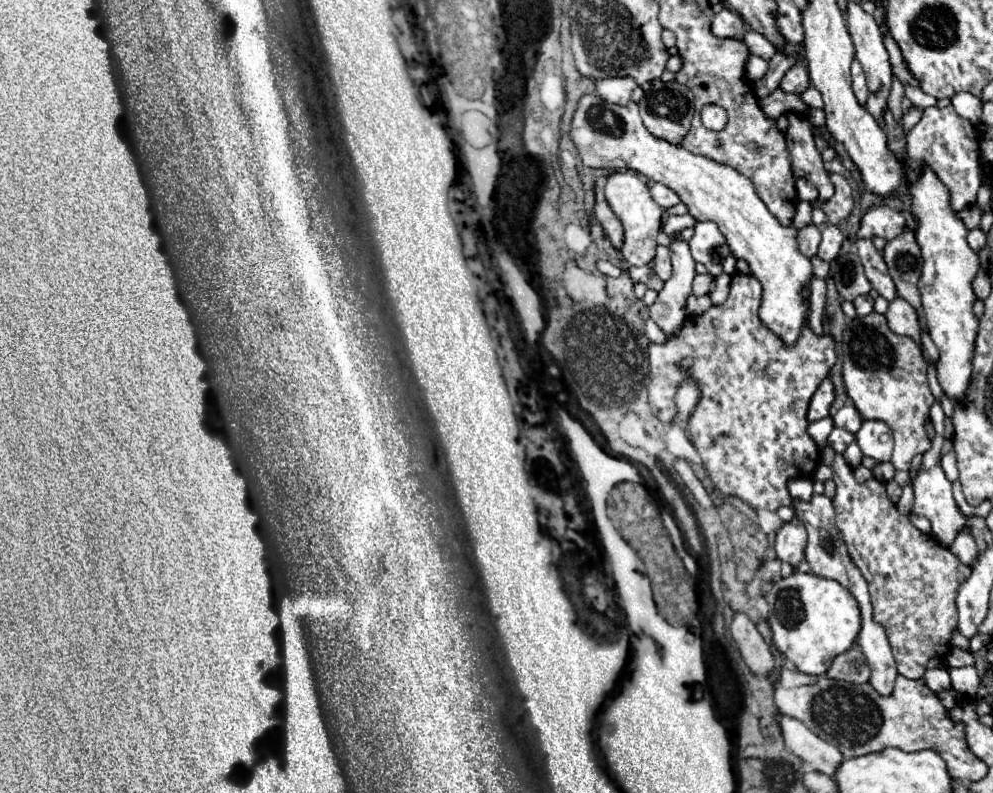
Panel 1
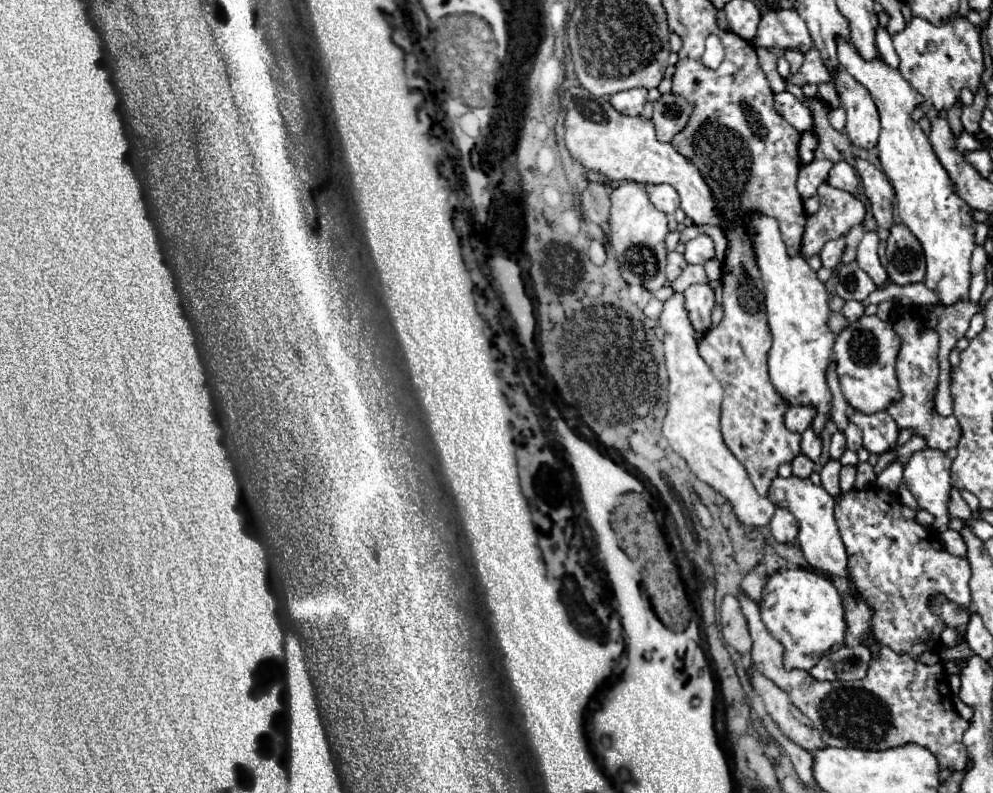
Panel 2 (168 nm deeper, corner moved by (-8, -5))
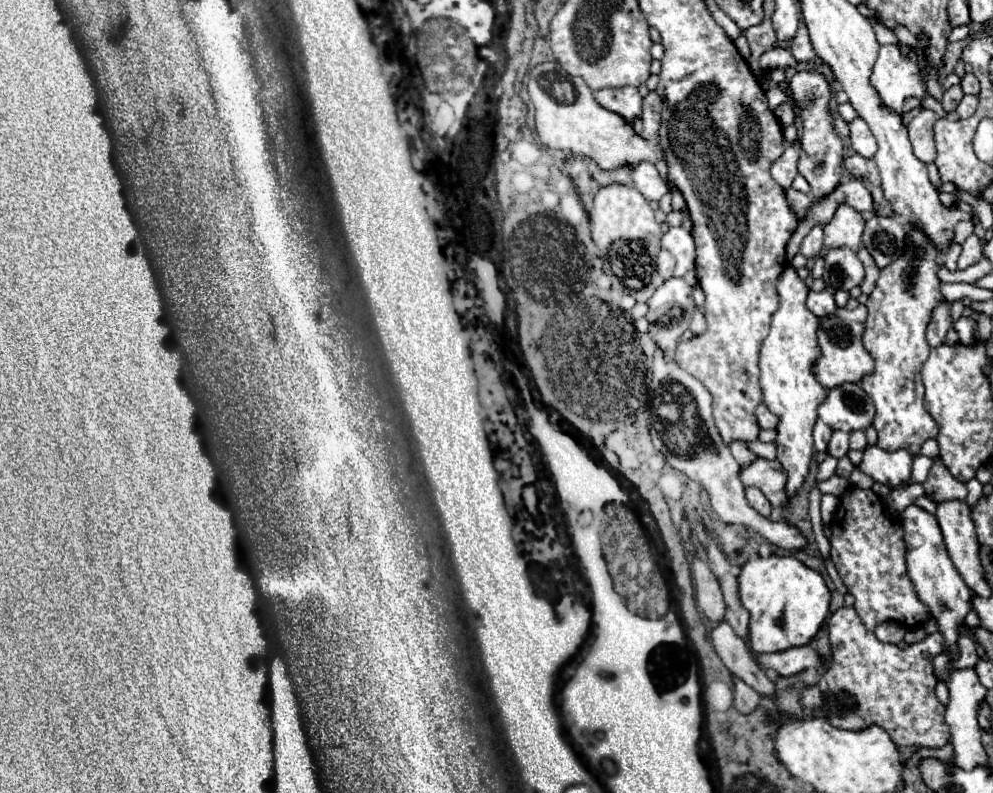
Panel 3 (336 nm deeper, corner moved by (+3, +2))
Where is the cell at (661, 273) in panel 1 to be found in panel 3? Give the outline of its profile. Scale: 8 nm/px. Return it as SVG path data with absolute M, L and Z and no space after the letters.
M660 251L658 255L658 271L664 279L670 279L672 277L672 271L674 271L674 257L668 253L668 251Z

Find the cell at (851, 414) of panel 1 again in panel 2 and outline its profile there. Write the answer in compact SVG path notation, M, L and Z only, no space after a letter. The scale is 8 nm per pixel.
M849 422L849 426L843 430L845 438L847 438L847 446L849 450L859 450L861 448L861 428L855 426L853 422Z

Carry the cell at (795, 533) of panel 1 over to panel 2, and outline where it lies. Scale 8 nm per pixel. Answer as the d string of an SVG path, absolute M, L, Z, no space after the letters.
M777 508L775 516L771 518L771 534L779 544L795 544L799 536L799 522L793 514L785 508Z

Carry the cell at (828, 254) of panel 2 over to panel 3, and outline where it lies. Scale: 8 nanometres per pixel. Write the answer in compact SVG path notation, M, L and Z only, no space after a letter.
M814 227L814 229L804 237L804 241L802 241L802 245L800 245L800 253L802 253L806 259L818 257L818 255L822 253L822 247L824 247L822 239L824 239L822 227Z

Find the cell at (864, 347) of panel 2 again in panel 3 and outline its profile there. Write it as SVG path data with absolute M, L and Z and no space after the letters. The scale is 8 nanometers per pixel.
M858 305L856 309L838 307L832 315L826 315L820 319L818 327L818 347L820 357L812 365L812 373L818 379L818 383L826 389L838 387L838 383L858 383L866 371L874 371L874 359L866 355L866 349L862 347L862 327L866 321L866 307Z

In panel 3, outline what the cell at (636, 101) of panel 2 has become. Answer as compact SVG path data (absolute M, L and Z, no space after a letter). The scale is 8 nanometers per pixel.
M636 87L602 89L596 93L596 101L604 109L618 113L628 125L634 125L634 119L642 115L642 97Z

